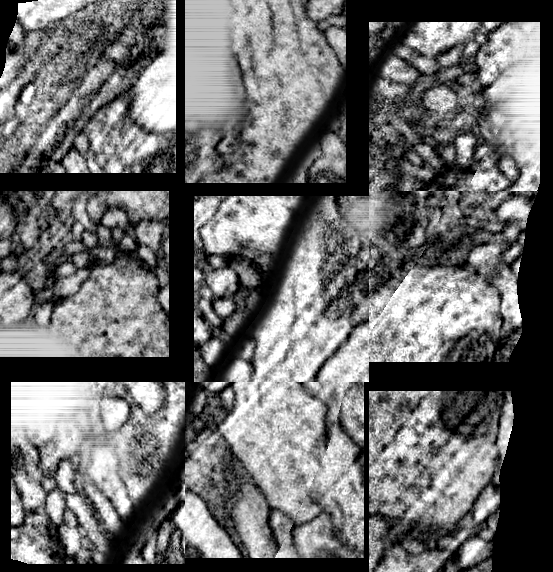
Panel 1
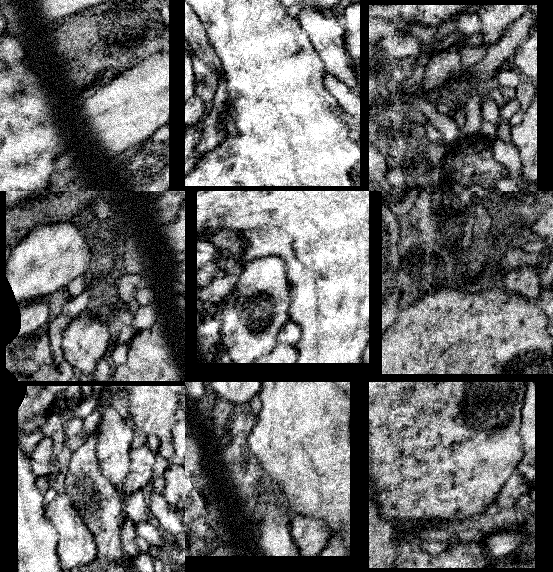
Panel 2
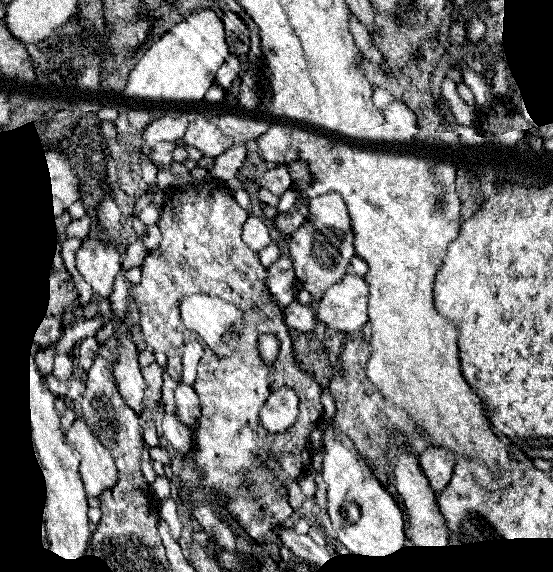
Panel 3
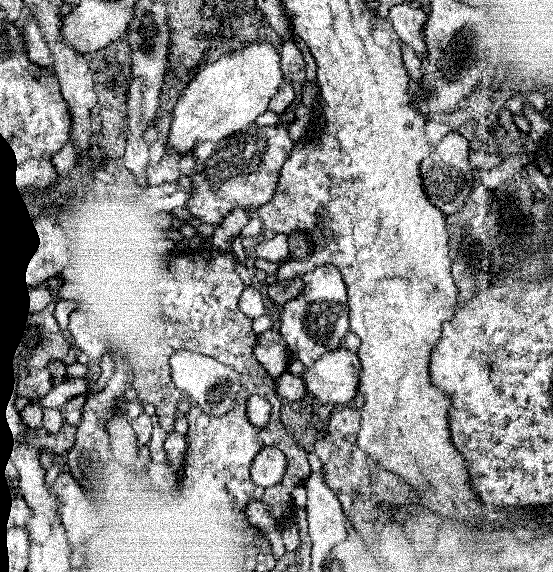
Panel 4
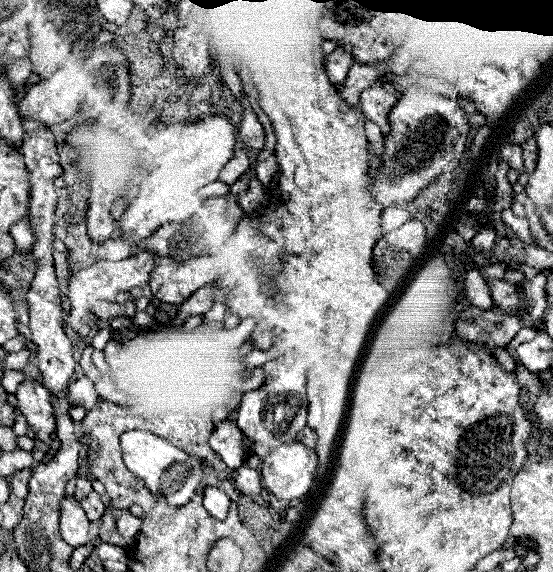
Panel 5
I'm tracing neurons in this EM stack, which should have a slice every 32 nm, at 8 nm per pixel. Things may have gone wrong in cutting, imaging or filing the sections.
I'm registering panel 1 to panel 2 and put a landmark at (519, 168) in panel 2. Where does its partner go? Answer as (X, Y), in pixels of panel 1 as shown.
(520, 181)

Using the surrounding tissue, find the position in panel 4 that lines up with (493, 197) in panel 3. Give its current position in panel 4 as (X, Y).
(488, 289)

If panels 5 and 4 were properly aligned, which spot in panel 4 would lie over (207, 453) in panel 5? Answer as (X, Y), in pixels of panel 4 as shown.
(249, 364)

